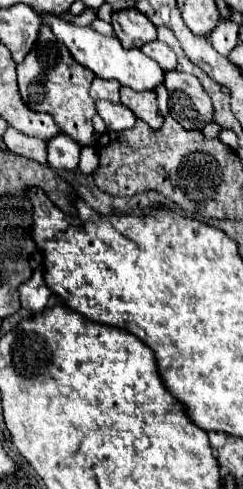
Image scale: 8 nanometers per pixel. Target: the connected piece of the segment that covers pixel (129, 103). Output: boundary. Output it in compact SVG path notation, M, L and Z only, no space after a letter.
M120 87L120 101L152 129L158 129L162 125L162 115L158 113L158 107L156 107L156 93L148 93L148 91L138 93L130 87Z

